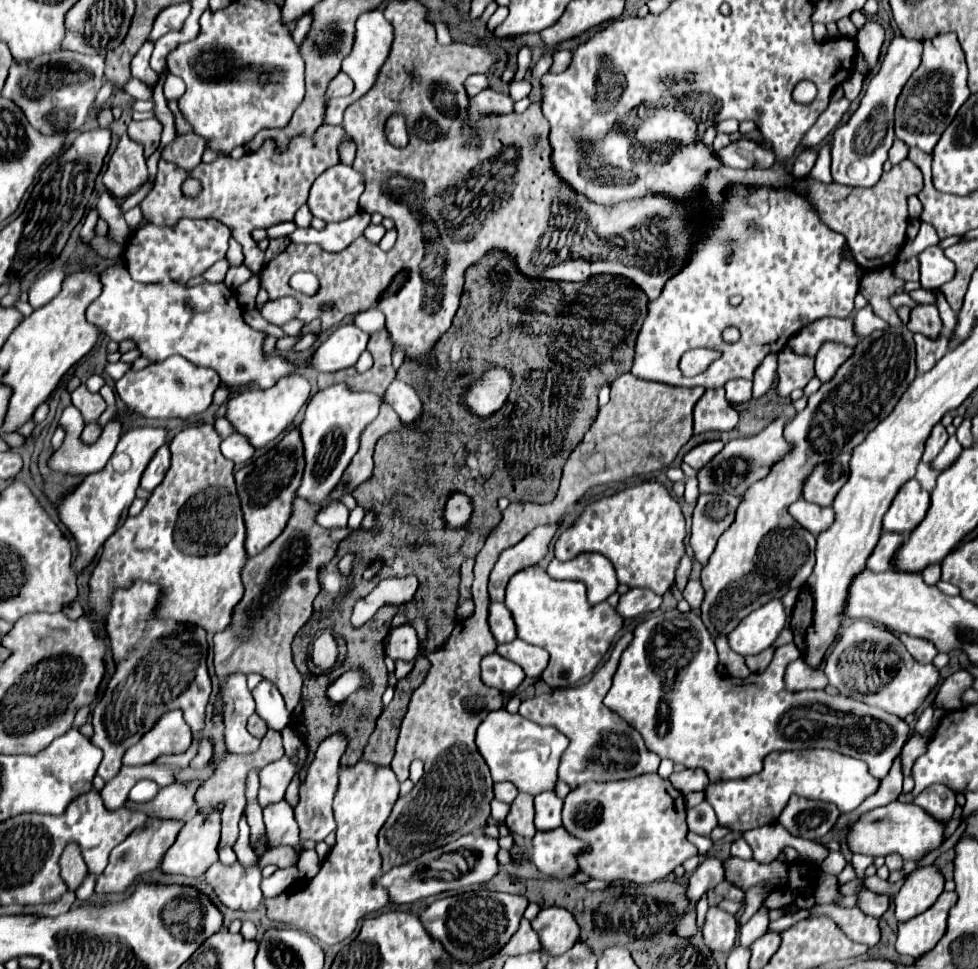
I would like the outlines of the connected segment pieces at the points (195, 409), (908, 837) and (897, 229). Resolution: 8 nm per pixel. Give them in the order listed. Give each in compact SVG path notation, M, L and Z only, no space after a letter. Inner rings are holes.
M168 357L164 363L154 363L142 371L128 371L116 387L120 387L120 399L130 413L140 413L148 419L188 419L210 407L212 395L220 385L220 377L210 367L196 367L184 357Z
M892 801L860 817L860 821L848 833L848 847L854 853L866 853L874 857L898 853L904 857L904 861L920 861L928 853L942 847L944 831L946 823L940 823L936 817L928 815L928 811L924 811L922 807L916 807L914 803Z
M904 159L888 173L882 173L880 181L874 187L848 187L838 183L824 185L810 179L796 183L802 191L808 193L808 197L816 205L820 219L846 237L856 263L868 271L876 265L890 265L898 257L908 227L906 199L908 195L916 195L922 191L924 179L922 171L910 159Z

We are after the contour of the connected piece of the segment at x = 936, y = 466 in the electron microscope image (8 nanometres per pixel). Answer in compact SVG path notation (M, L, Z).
M950 436L948 439L948 443L944 445L944 449L942 449L942 453L930 463L930 467L934 469L934 471L944 471L944 469L948 469L958 457L960 457L960 453L962 453L962 445L956 441L956 436Z

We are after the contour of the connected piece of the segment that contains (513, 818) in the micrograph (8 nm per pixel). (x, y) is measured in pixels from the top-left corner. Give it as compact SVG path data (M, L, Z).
M520 793L512 801L512 809L506 817L506 825L508 825L510 831L522 835L524 839L532 839L532 835L536 833L536 827L534 827L534 797L532 795Z

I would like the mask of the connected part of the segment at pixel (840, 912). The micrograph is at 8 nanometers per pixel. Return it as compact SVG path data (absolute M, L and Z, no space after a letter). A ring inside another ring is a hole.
M814 905L810 917L828 916L852 939L874 947L880 941L880 927L876 917L866 917L858 907L839 907L836 905Z

